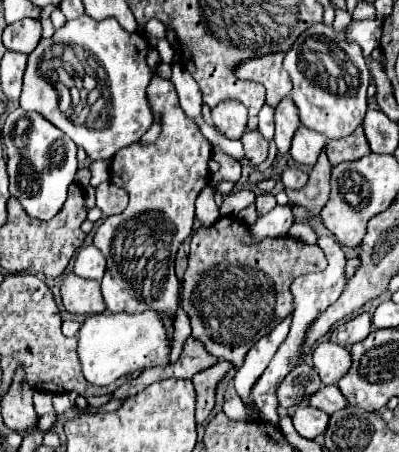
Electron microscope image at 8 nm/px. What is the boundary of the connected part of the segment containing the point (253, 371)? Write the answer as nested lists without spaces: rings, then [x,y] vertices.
[[[293,314],[283,318],[269,334],[263,336],[263,340],[255,342],[251,346],[251,352],[247,352],[243,366],[237,368],[237,374],[235,374],[233,380],[235,380],[235,390],[237,390],[237,394],[241,396],[243,402],[253,404],[253,400],[249,396],[251,384],[255,384],[255,380],[263,374],[263,370],[267,368],[267,364],[271,362],[271,358],[275,356],[275,352],[279,350],[283,340],[287,338],[291,320],[293,320]]]

